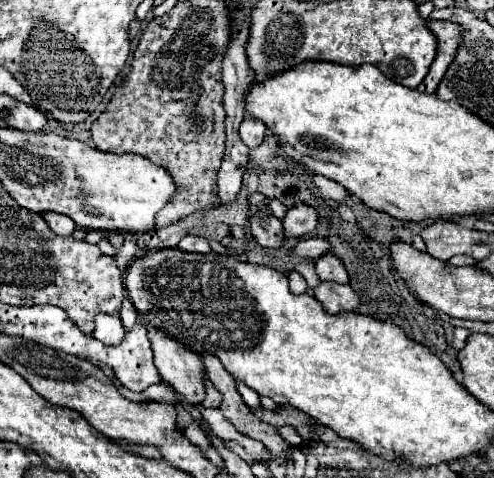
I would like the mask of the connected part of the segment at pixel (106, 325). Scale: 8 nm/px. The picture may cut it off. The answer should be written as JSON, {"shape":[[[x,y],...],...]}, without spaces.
{"shape":[[[97,315],[95,317],[95,331],[93,337],[103,341],[105,345],[119,345],[123,339],[123,323],[119,315]]]}

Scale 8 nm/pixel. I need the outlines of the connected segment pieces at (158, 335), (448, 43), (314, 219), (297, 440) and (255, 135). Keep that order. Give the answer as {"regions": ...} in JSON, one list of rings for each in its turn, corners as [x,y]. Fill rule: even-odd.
{"regions":[[[[145,323],[147,335],[153,349],[153,363],[161,375],[163,381],[175,387],[177,393],[181,393],[189,403],[199,405],[205,399],[205,387],[203,387],[203,365],[201,355],[191,351],[185,345],[179,345],[179,341],[171,335],[167,335],[161,329],[155,329],[153,325]]],[[[429,19],[427,25],[429,25],[429,31],[437,39],[437,55],[435,55],[435,61],[433,61],[425,81],[417,89],[423,93],[435,93],[445,69],[449,67],[449,63],[455,57],[461,29],[459,29],[459,25],[453,25],[449,21],[433,21],[433,19]]],[[[295,203],[283,219],[287,237],[309,235],[317,227],[317,223],[319,223],[319,215],[317,215],[315,207],[307,205],[307,203]]],[[[284,426],[278,429],[279,434],[285,439],[290,446],[299,446],[303,442],[301,436],[292,426]]],[[[245,115],[245,119],[241,121],[241,127],[239,127],[239,135],[241,135],[243,143],[249,149],[253,149],[253,147],[261,145],[261,141],[265,137],[265,123],[263,121],[257,121],[251,115]]]]}

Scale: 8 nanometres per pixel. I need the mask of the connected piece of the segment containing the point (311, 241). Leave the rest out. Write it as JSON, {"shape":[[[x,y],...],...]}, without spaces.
{"shape":[[[309,237],[309,239],[301,239],[295,249],[293,249],[293,255],[301,257],[301,259],[309,259],[309,261],[315,261],[319,257],[323,257],[325,253],[331,251],[331,243],[323,237]]]}

